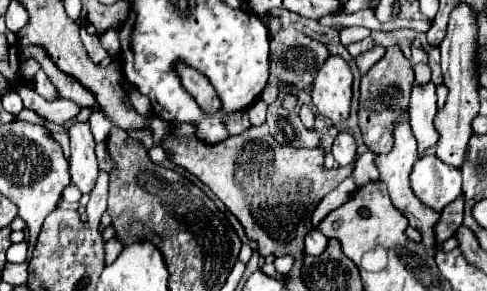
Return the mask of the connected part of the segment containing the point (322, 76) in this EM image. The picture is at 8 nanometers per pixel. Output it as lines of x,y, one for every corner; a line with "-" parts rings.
330,56
314,78
312,102
318,112
334,124
344,122
350,116
352,82
352,70
340,56

